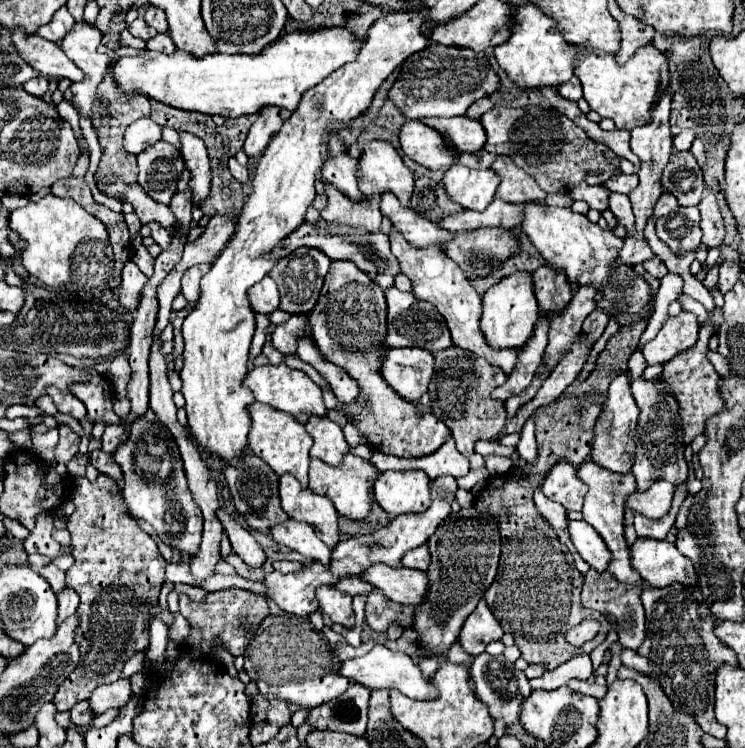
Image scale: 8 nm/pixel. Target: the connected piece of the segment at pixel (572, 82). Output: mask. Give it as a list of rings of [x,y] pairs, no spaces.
[[[572,76],[566,84],[562,84],[562,86],[558,88],[558,92],[560,92],[560,96],[564,96],[566,100],[578,102],[578,100],[582,98],[582,84],[580,84],[580,80],[578,80],[576,76]]]

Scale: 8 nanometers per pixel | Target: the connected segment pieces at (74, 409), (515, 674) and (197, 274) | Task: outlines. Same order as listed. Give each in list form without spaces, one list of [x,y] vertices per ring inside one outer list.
[[[56,386],[46,388],[46,392],[48,392],[48,396],[54,400],[56,408],[58,408],[62,414],[70,414],[70,416],[74,416],[76,420],[82,420],[82,418],[86,416],[86,406],[84,406],[76,396],[72,396],[70,392],[58,392]]]
[[[480,654],[476,656],[470,674],[476,682],[476,694],[478,698],[488,706],[488,712],[494,720],[504,720],[508,726],[514,724],[520,716],[520,704],[530,696],[532,688],[528,684],[528,678],[522,670],[518,670],[510,660],[506,660],[502,654],[500,656],[490,656],[490,654]]]
[[[198,264],[192,266],[190,270],[184,272],[182,276],[182,294],[188,302],[196,302],[198,300],[198,292],[200,292],[200,278],[210,270],[210,264]]]

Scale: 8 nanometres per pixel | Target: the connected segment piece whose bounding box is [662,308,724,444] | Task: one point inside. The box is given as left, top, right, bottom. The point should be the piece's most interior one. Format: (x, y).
(692, 379)

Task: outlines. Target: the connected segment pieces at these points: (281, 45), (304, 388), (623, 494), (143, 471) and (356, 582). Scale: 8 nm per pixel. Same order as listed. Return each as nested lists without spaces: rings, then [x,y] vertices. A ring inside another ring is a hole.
[[[318,28],[318,30],[296,30],[280,36],[270,48],[264,48],[260,54],[208,54],[202,58],[194,58],[182,50],[174,54],[160,52],[142,52],[138,56],[118,58],[112,64],[112,78],[126,98],[142,94],[150,100],[158,100],[178,110],[186,112],[202,112],[202,114],[218,114],[224,118],[238,118],[246,114],[256,114],[262,106],[278,106],[286,110],[298,108],[302,94],[322,82],[328,74],[338,70],[346,62],[354,62],[358,56],[358,48],[362,48],[362,38],[354,36],[348,28]]]
[[[286,364],[256,366],[254,370],[248,372],[248,376],[244,378],[242,384],[254,392],[254,398],[258,402],[264,402],[276,410],[292,414],[300,424],[306,424],[310,420],[310,416],[324,418],[328,414],[328,408],[324,406],[324,400],[322,400],[322,390],[302,370],[292,370]]]
[[[592,460],[584,462],[578,468],[578,478],[584,480],[584,484],[590,488],[586,498],[584,498],[584,520],[602,536],[602,540],[606,542],[608,550],[612,552],[612,562],[608,566],[608,570],[618,578],[618,582],[626,582],[626,584],[640,584],[642,578],[640,574],[630,566],[630,550],[628,544],[624,540],[624,502],[630,494],[636,492],[636,480],[630,474],[614,474],[598,464],[594,464]]]
[[[140,416],[140,420],[132,422],[128,440],[116,448],[114,460],[124,472],[126,484],[122,496],[128,506],[128,514],[152,524],[166,544],[192,556],[198,550],[202,536],[202,512],[192,500],[180,452],[170,430],[156,416]]]
[[[348,578],[348,580],[342,580],[342,582],[334,584],[334,588],[344,590],[344,592],[348,592],[350,596],[356,596],[356,594],[368,594],[370,590],[374,590],[374,586],[370,586],[368,582],[362,582],[360,578]]]

